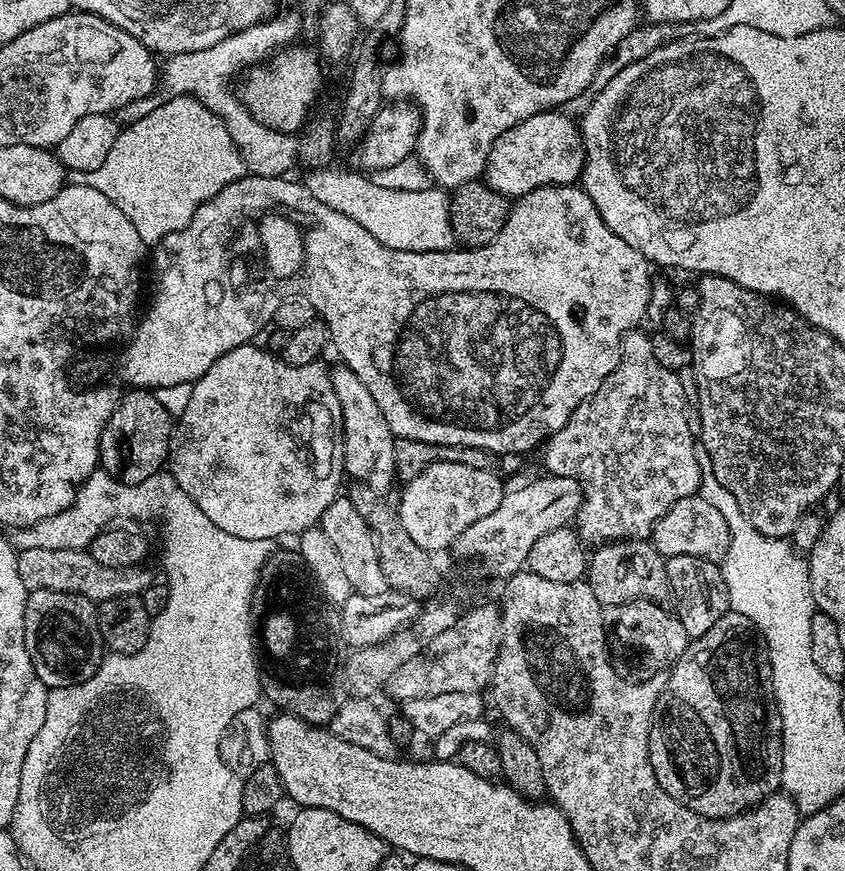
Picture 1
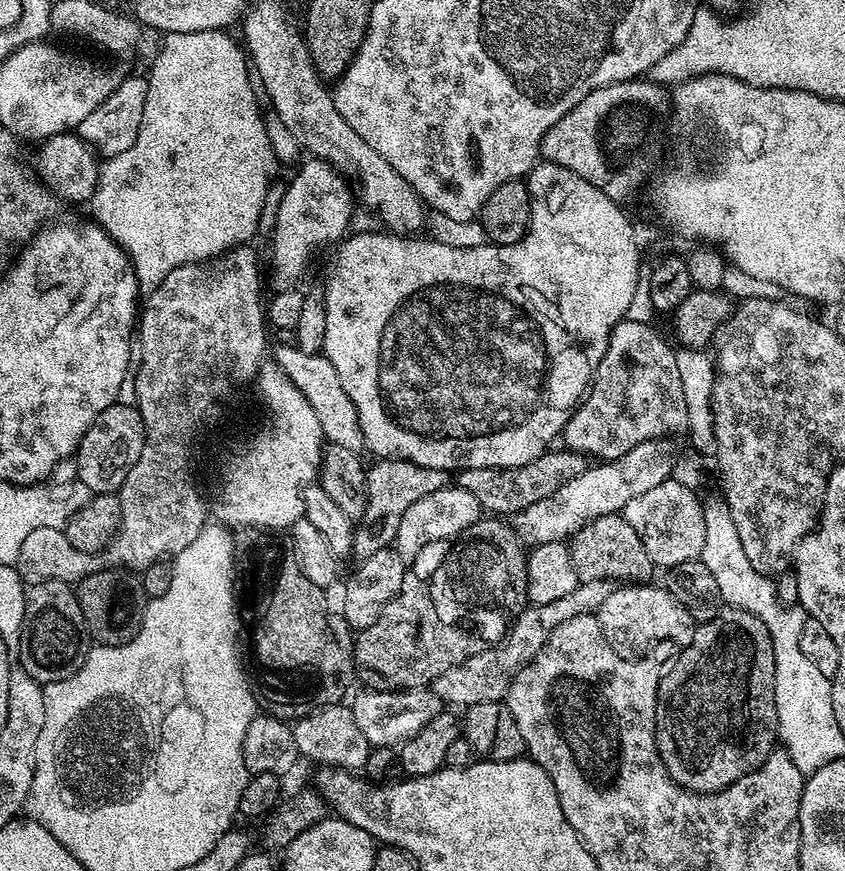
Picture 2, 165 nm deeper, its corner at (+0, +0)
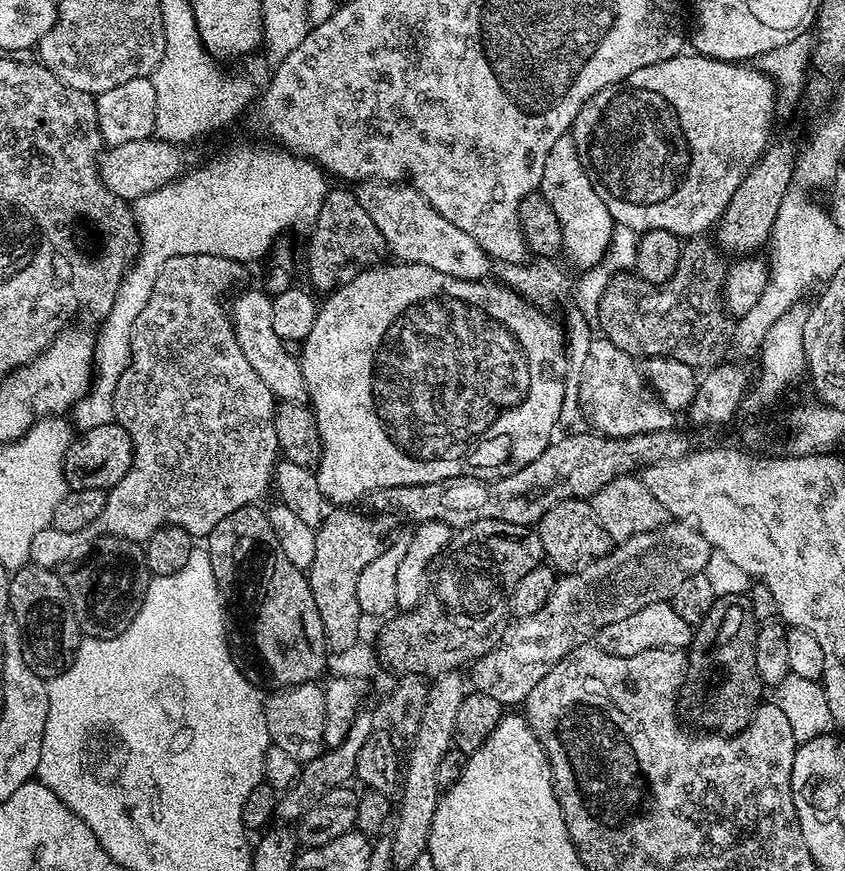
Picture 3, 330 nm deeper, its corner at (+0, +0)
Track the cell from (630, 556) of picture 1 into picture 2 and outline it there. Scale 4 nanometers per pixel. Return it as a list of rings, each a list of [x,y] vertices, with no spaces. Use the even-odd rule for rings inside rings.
[[[620,514],[599,516],[594,518],[590,523],[583,524],[581,528],[572,533],[570,547],[574,570],[581,582],[597,582],[596,580],[620,580],[616,582],[628,582],[631,581],[628,580],[631,576],[636,576],[643,570],[644,564],[647,565],[649,563],[648,555],[638,538],[638,534],[634,534],[634,526],[630,526],[630,522],[626,522],[623,515]]]

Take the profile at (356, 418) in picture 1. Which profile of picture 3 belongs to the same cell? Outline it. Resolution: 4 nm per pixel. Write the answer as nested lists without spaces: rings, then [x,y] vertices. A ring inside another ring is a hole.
[[[263,291],[260,292],[244,292],[233,302],[232,308],[230,304],[230,319],[236,341],[242,354],[246,356],[246,362],[254,366],[254,374],[258,374],[258,378],[262,378],[262,382],[270,386],[277,401],[303,401],[306,396],[306,372],[300,369],[299,362],[284,349],[287,348],[285,341],[274,334],[270,326],[272,301]]]

